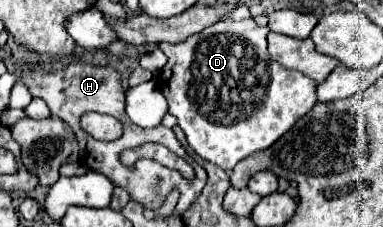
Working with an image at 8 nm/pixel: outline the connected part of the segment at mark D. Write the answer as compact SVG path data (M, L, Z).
M220 21L192 37L184 43L158 43L158 47L168 57L168 63L158 75L158 85L170 105L170 113L178 119L178 125L186 133L190 147L206 161L218 165L224 171L232 171L244 157L268 149L276 139L280 139L302 115L306 115L316 99L316 81L300 71L292 71L276 63L266 45L268 27L256 25L256 21Z

